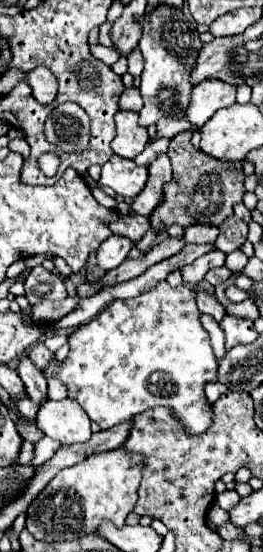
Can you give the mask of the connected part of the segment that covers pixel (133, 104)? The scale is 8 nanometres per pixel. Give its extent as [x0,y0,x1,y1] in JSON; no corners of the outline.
[119,87,143,111]

